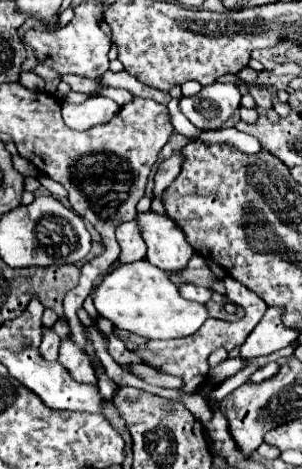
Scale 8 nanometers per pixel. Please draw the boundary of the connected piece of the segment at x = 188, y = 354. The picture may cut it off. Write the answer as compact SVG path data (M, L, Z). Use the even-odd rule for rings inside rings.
M237 283L237 287L243 289L243 309L245 309L245 315L243 319L235 321L235 323L229 323L229 321L221 321L221 319L207 319L201 329L189 337L183 337L183 339L173 339L173 341L147 341L143 345L139 345L135 349L135 355L141 357L143 361L147 361L147 365L155 367L159 373L167 373L167 375L175 375L179 379L183 379L183 387L181 387L181 393L185 395L193 395L197 393L199 385L205 381L207 377L207 359L209 355L217 349L217 347L225 347L227 351L239 347L245 343L247 335L255 329L255 325L261 321L267 305L261 297L257 297L253 291L249 291L247 287L243 287L241 283Z

